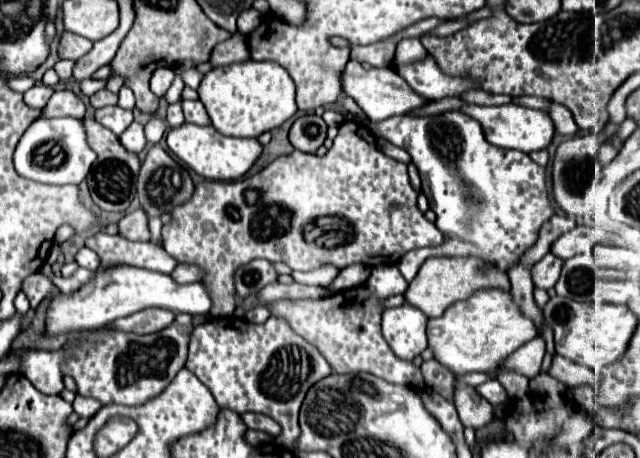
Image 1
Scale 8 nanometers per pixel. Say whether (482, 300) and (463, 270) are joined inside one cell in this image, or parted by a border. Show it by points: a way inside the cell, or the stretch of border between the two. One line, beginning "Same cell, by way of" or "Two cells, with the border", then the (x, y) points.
Two cells, with the border (429, 319), (439, 318), (450, 306), (453, 306), (456, 302), (467, 300), (478, 290), (500, 289), (509, 291)

